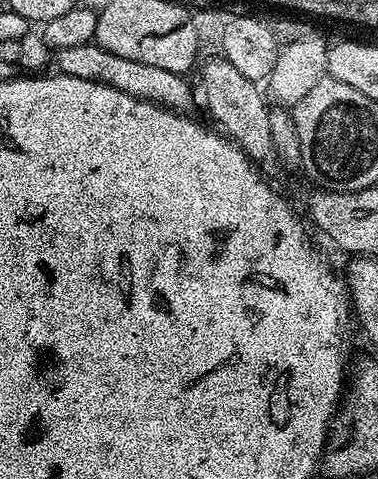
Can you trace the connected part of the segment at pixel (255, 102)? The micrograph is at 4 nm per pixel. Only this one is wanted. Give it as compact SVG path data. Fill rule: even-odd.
M217 57L217 60L209 64L203 71L203 93L207 109L210 115L221 125L219 127L222 132L234 141L240 149L247 152L248 157L254 163L259 165L262 164L263 160L267 161L272 158L271 111L260 86L256 82L246 79L245 75L237 71L226 59Z

